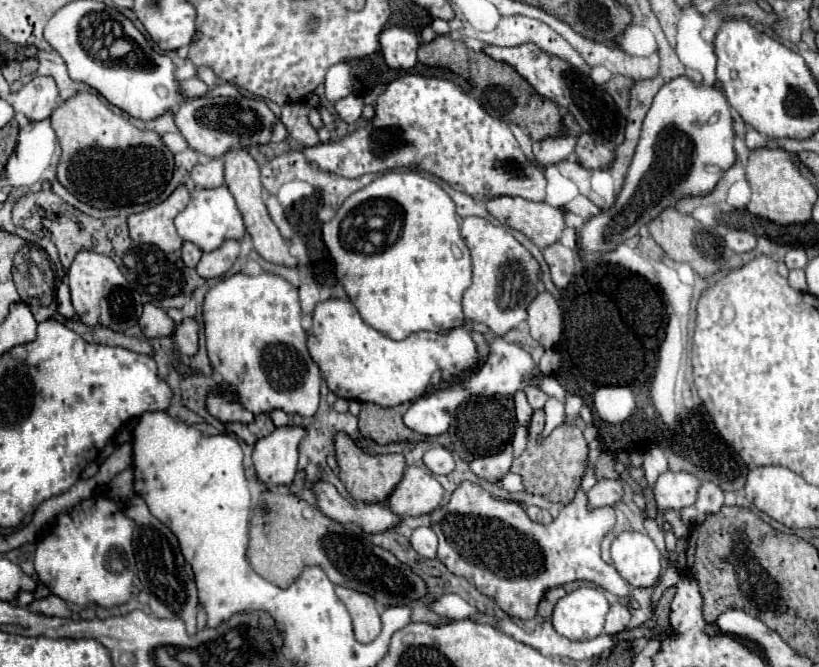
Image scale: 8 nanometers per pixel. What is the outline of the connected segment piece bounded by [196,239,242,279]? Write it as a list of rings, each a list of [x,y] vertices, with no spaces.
[[[228,239],[218,249],[210,253],[202,253],[202,259],[196,267],[198,275],[204,279],[210,279],[210,277],[220,277],[228,273],[240,253],[240,245],[242,245],[242,239]]]

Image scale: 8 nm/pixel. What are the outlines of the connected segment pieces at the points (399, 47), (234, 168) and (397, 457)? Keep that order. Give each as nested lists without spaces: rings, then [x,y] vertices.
[[[388,27],[380,33],[382,55],[392,69],[412,69],[416,65],[416,51],[420,41],[404,27]]]
[[[232,149],[228,151],[228,155],[224,155],[224,169],[226,169],[226,185],[230,189],[230,193],[236,199],[236,205],[242,213],[246,231],[254,243],[254,249],[260,257],[264,257],[266,261],[274,263],[274,265],[284,265],[284,267],[298,267],[298,259],[294,255],[290,255],[290,239],[284,239],[278,231],[278,227],[272,223],[266,205],[264,205],[264,189],[260,183],[260,167],[256,165],[256,161],[252,159],[252,155],[244,149]]]
[[[346,433],[336,435],[336,461],[340,469],[340,481],[344,483],[346,491],[350,493],[352,499],[362,503],[384,503],[392,495],[394,487],[400,483],[406,467],[402,453],[366,455],[356,447],[356,443]]]

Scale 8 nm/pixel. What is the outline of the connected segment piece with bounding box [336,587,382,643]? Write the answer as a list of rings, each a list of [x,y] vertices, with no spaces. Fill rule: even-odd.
[[[336,587],[338,599],[346,605],[352,625],[354,625],[354,637],[360,643],[370,643],[378,637],[380,633],[380,615],[376,611],[376,603],[368,599],[368,595],[360,595],[358,591],[346,589],[346,587]]]

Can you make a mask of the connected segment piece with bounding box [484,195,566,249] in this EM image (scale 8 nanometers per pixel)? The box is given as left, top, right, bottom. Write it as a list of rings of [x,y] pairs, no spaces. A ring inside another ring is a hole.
[[[500,195],[484,199],[484,205],[492,217],[512,229],[522,231],[540,249],[558,241],[562,231],[566,229],[562,211],[544,201],[528,201],[522,197]]]

